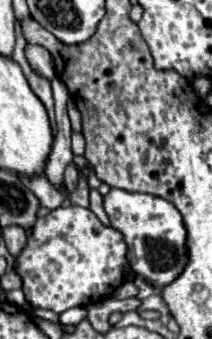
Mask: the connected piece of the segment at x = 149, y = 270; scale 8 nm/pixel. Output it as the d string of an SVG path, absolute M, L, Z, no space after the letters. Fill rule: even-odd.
M112 188L108 196L104 196L104 210L110 218L110 224L124 236L124 242L128 246L126 258L130 268L138 276L142 276L150 286L162 290L166 284L172 284L184 272L188 264L186 226L182 214L174 204L160 196L134 194Z

